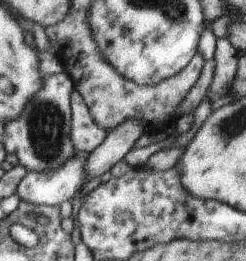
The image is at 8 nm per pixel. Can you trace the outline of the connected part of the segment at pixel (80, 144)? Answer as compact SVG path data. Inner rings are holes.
M78 91L71 93L71 142L75 151L82 154L94 152L108 136L106 128L98 125L92 117L83 94Z

